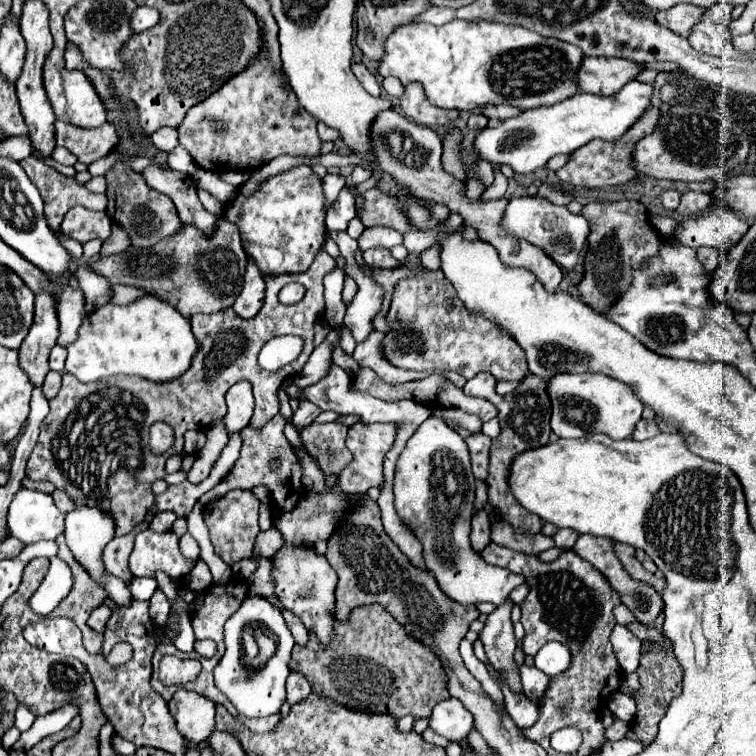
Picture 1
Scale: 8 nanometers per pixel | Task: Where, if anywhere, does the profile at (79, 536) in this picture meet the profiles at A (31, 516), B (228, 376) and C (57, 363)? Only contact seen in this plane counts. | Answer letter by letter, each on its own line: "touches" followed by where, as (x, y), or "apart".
A: touches (64, 523)
B: touches (102, 511)
C: apart

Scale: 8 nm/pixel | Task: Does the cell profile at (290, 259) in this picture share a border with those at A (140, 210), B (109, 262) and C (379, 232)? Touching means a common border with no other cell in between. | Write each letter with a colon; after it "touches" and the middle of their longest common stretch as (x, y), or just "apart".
A: apart
B: touches (239, 234)
C: apart

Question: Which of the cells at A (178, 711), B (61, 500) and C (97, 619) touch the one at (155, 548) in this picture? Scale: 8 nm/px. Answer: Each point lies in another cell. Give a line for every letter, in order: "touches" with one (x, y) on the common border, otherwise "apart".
A: apart
B: apart
C: apart

